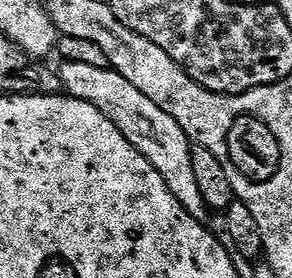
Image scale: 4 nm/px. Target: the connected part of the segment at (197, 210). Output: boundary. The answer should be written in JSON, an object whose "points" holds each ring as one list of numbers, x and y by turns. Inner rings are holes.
{"points":[[71,61,65,62,61,67,63,90,69,96,92,103,104,116,112,119,124,139,128,139,128,143,132,143,132,147,136,147,136,151,140,151,140,155,144,155,144,159,148,159,148,163,152,163,152,167,160,171,164,183,168,183,168,191,176,195,180,207,184,207,188,215,205,222,208,210,204,195,200,195,196,174,192,171,192,142,180,127,180,123,176,123,176,119,172,119,168,111,160,111,160,107,156,107,156,103,152,103,152,99,148,99,144,91,136,91,136,87,132,87,132,83,128,83,128,79,124,79,124,75,120,75,115,69,91,67,85,63]]}

